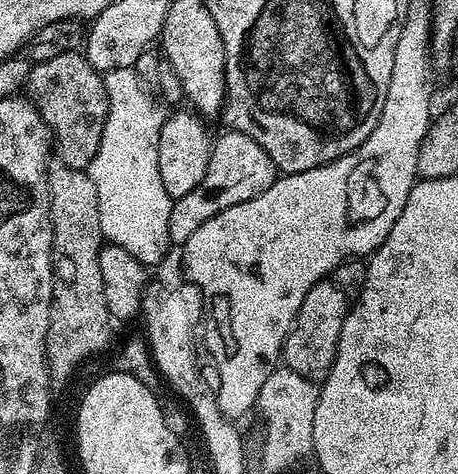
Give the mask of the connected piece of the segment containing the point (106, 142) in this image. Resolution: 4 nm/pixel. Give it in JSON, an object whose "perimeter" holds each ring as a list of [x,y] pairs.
{"perimeter":[[[132,68],[110,69],[104,74],[105,89],[109,93],[109,117],[105,120],[99,151],[88,165],[87,172],[95,183],[102,238],[135,255],[135,259],[139,259],[142,265],[152,267],[156,261],[163,260],[165,252],[171,248],[169,216],[173,210],[174,199],[169,197],[164,189],[163,179],[160,177],[160,163],[157,161],[160,131],[167,117],[166,114],[161,114],[162,106],[155,99],[153,102],[152,97],[141,86],[140,79],[133,72]]]}

